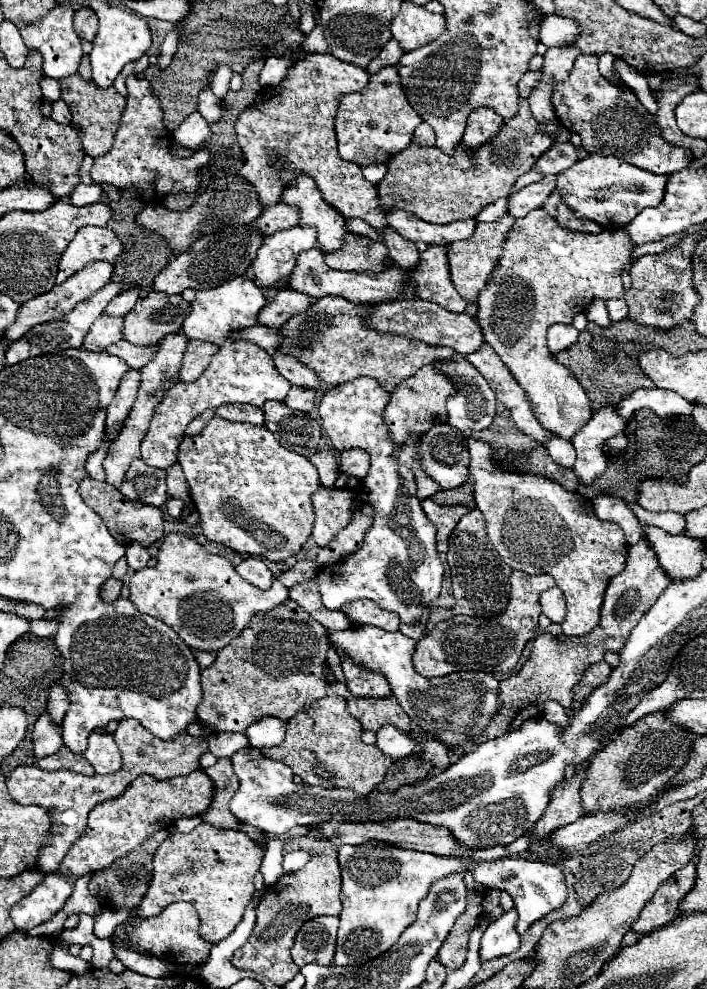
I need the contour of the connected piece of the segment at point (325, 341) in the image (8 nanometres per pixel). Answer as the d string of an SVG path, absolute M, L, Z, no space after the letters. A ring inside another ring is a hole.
M325 296L313 302L305 312L295 314L281 328L279 348L283 354L297 358L307 368L315 370L317 376L331 384L343 384L347 380L369 376L375 378L387 392L393 392L397 384L413 376L419 368L435 364L439 360L449 360L455 352L447 346L429 346L419 340L409 340L393 334L379 334L365 328L361 322L363 306L351 304L343 298Z

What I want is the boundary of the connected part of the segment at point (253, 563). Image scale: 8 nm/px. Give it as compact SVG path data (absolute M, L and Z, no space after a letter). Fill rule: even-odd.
M247 558L237 566L237 572L241 578L245 578L247 582L251 582L253 586L261 588L261 590L269 590L271 582L273 582L273 574L267 568L267 564L261 558Z

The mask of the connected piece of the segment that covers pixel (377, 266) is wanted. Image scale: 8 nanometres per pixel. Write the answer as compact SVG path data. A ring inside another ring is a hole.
M347 234L345 248L335 254L325 254L325 264L333 270L355 270L355 272L381 272L385 270L385 260L389 258L387 246L373 242L365 236Z

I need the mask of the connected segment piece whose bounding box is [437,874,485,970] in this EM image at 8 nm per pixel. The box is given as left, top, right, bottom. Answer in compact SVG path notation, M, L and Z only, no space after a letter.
M467 874L465 878L467 884L467 910L457 918L455 926L451 928L449 936L445 938L443 946L439 948L439 962L445 964L449 970L457 970L465 964L467 958L467 940L469 940L469 932L477 926L479 918L481 918L481 900L485 896L485 888L479 886L471 874Z

